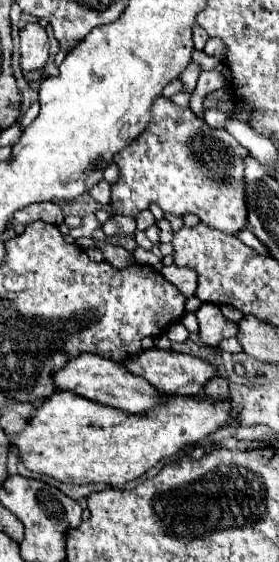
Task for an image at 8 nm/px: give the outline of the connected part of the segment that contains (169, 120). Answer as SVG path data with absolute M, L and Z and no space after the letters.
M159 97L153 103L153 119L149 121L145 133L113 157L121 169L121 179L111 187L111 211L135 217L139 211L147 209L149 203L157 203L165 213L195 213L205 225L233 235L245 225L245 197L241 195L241 155L245 155L245 149L225 129L211 129L189 107L179 107L171 99Z

